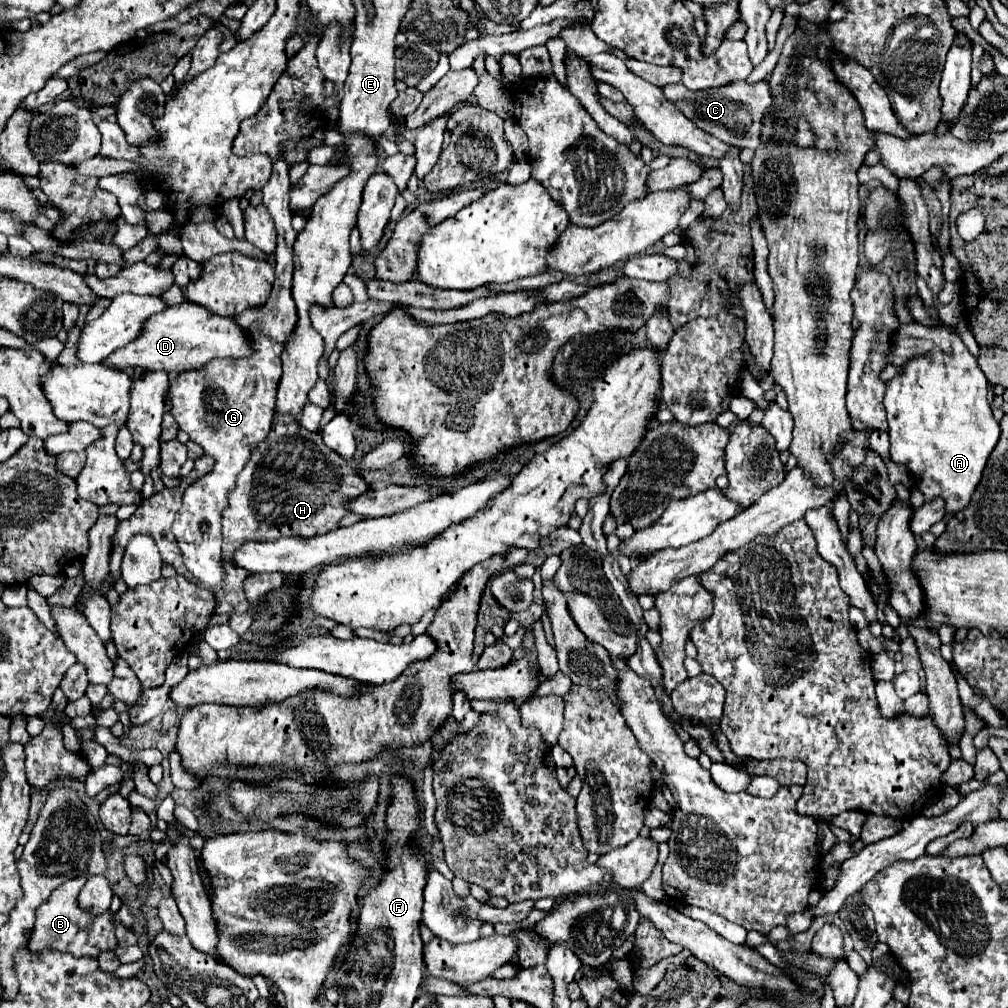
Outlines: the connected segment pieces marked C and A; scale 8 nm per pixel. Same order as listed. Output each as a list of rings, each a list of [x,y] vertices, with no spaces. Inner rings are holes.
[[[734,82],[722,88],[700,90],[700,92],[692,92],[682,84],[672,84],[672,86],[664,86],[662,90],[664,96],[704,132],[736,148],[752,148],[752,150],[758,148],[762,118],[766,116],[766,110],[772,104],[768,82],[758,82],[754,86],[746,82]]]
[[[962,340],[952,342],[952,355],[934,349],[908,360],[900,374],[886,384],[890,458],[914,474],[926,500],[942,496],[948,512],[960,512],[968,506],[986,460],[1000,438],[1000,426],[992,416],[986,392],[988,380]]]

